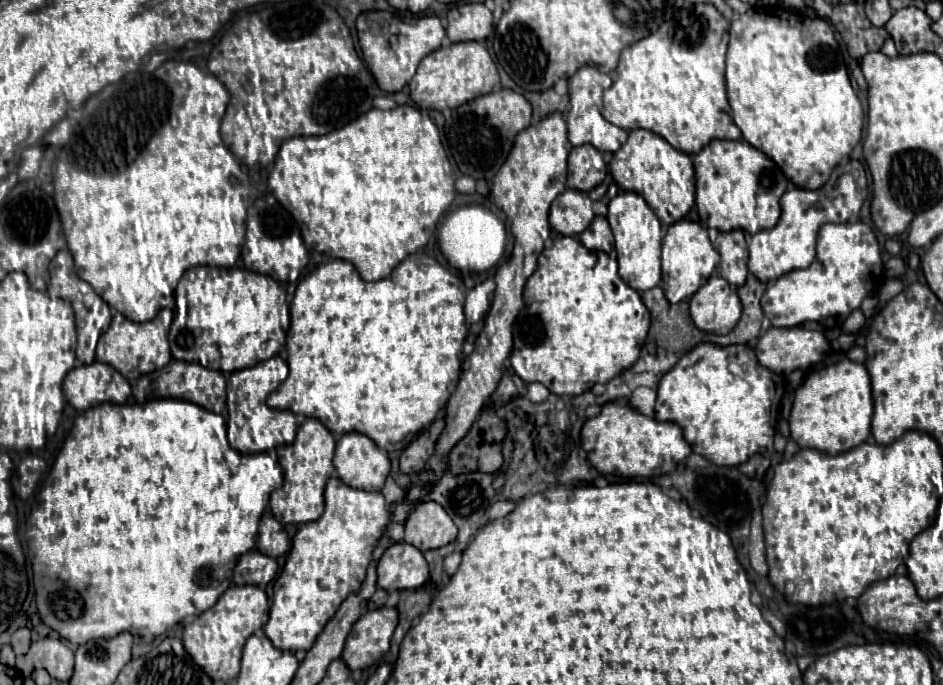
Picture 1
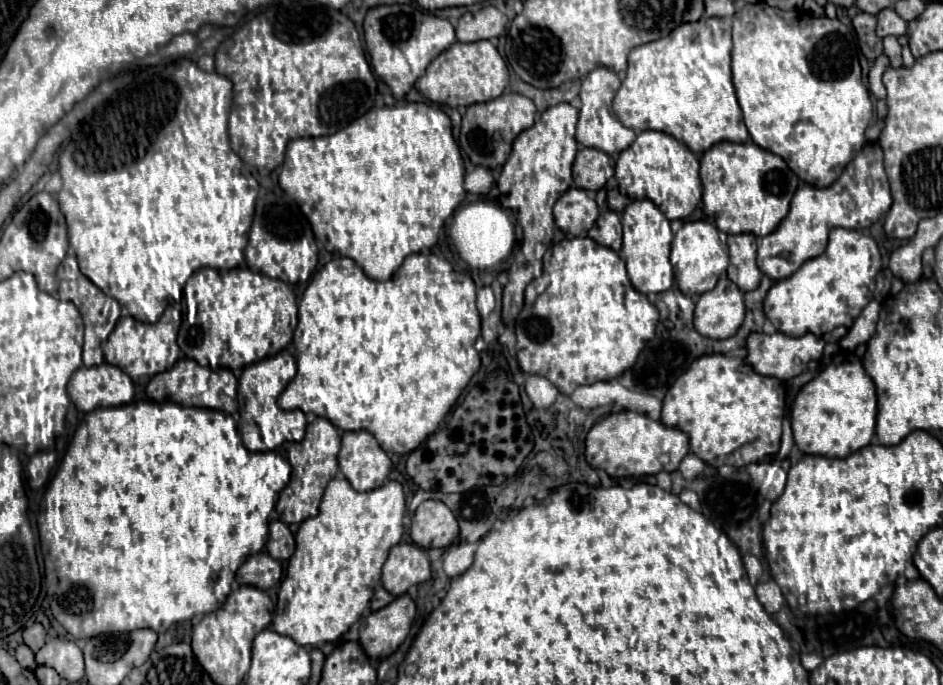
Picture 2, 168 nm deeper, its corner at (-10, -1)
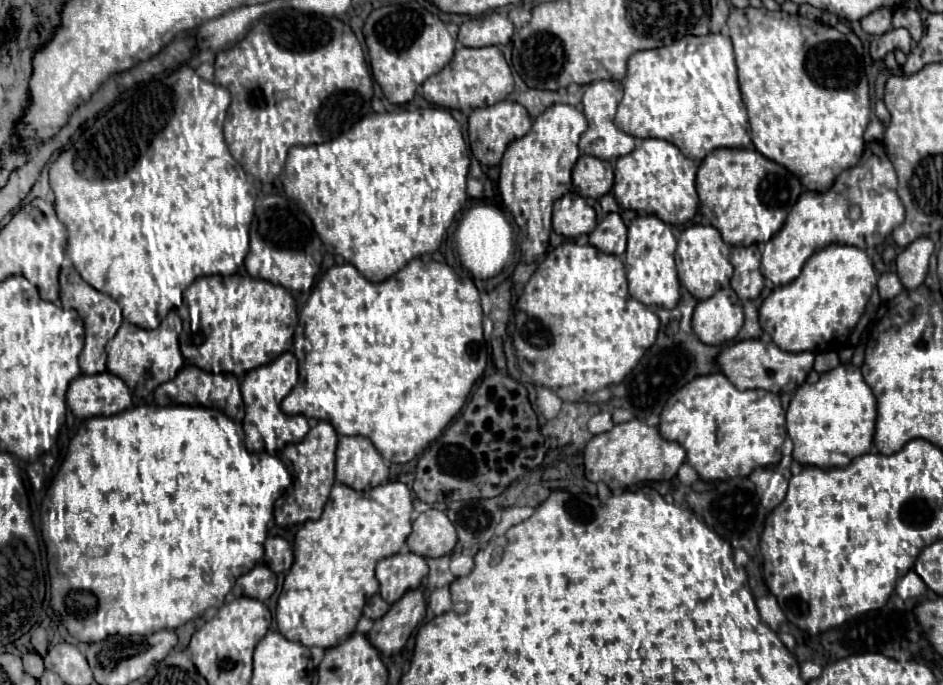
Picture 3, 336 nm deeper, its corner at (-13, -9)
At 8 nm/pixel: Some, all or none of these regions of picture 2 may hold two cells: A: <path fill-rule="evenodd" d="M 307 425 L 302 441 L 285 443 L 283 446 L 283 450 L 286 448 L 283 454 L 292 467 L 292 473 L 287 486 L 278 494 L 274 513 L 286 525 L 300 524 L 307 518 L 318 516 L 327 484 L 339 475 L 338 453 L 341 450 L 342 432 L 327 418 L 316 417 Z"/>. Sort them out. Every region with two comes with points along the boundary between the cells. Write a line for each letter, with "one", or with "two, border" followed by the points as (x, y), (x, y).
A: one

